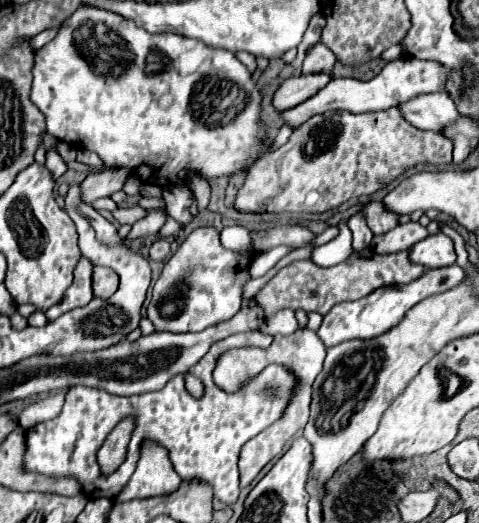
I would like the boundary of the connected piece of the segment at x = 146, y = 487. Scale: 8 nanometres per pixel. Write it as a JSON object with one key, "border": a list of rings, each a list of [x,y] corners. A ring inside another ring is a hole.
{"border":[[[142,441],[138,467],[126,487],[115,497],[115,501],[166,495],[172,493],[180,483],[182,479],[176,469],[172,469],[168,451],[156,445],[156,441]]]}

